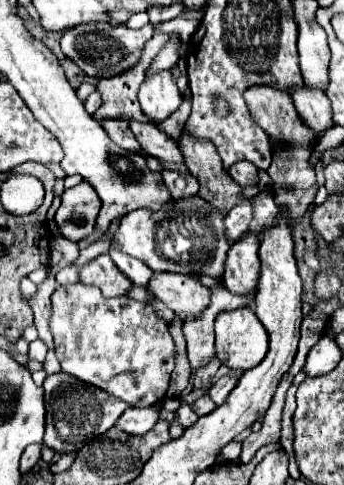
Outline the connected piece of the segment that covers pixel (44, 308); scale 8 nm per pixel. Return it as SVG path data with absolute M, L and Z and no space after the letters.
M49 275L43 283L37 285L35 295L27 297L23 295L23 299L29 303L33 315L35 315L35 327L39 331L39 339L45 341L47 347L53 349L53 337L49 331L49 317L51 317L51 295L57 289L57 281L53 275Z

